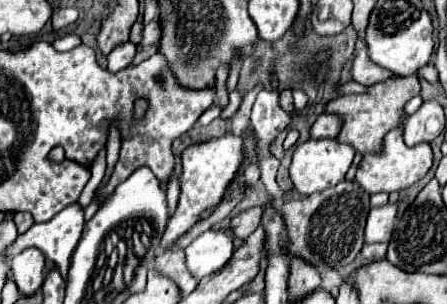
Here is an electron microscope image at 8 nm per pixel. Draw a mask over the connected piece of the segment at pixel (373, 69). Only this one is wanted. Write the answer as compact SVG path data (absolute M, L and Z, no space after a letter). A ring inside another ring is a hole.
M359 43L353 53L353 59L351 59L351 77L353 77L353 81L357 81L361 85L373 85L377 81L393 77L393 73L387 73L379 65L373 65L373 61L369 61L369 57L365 53L365 45Z

